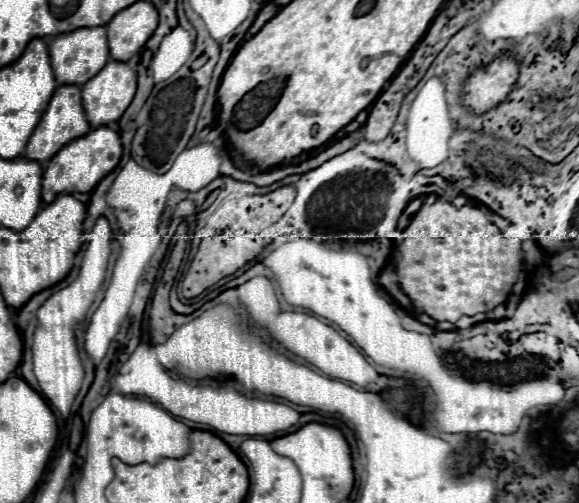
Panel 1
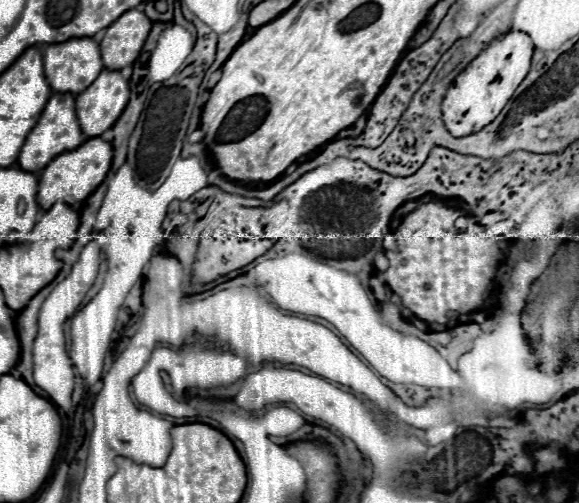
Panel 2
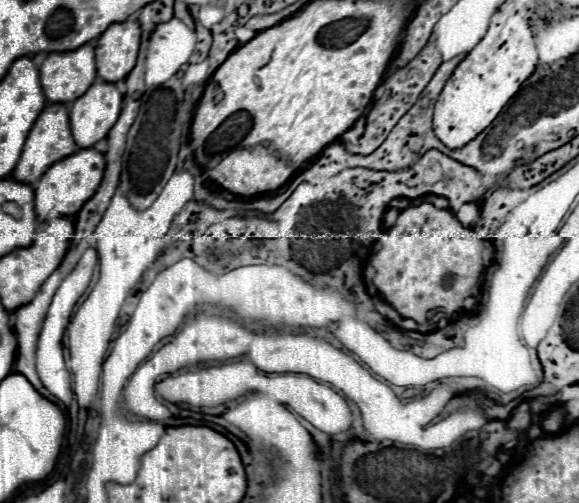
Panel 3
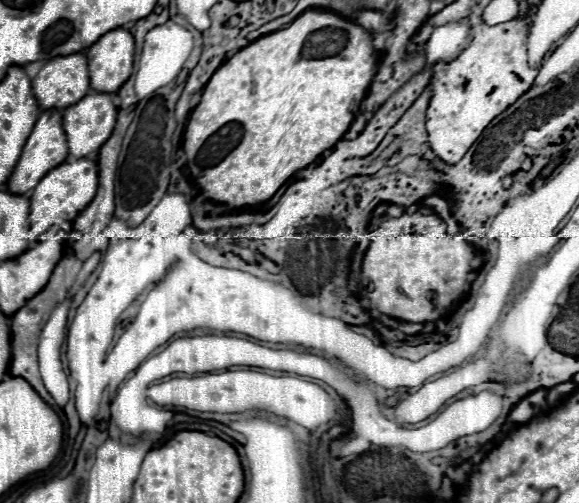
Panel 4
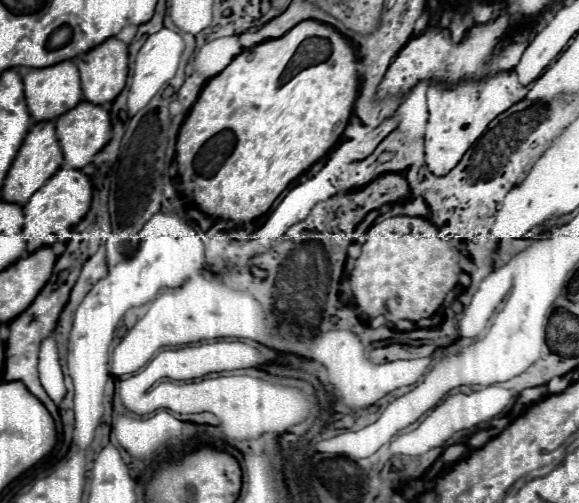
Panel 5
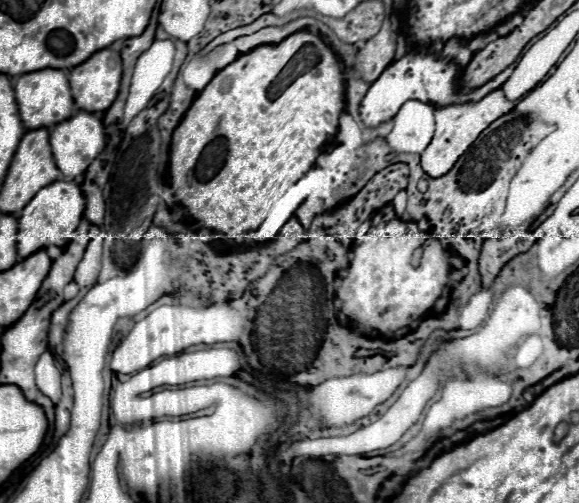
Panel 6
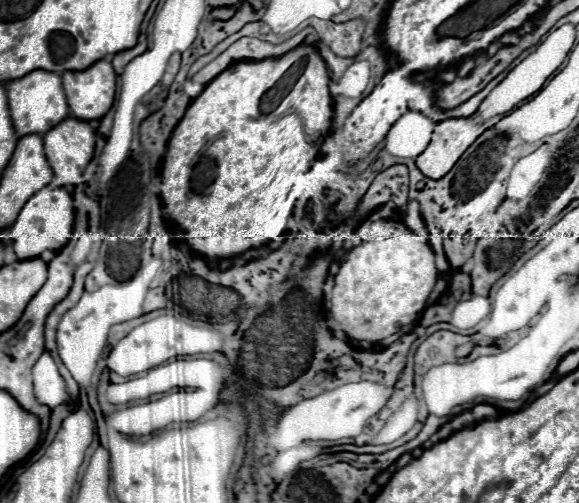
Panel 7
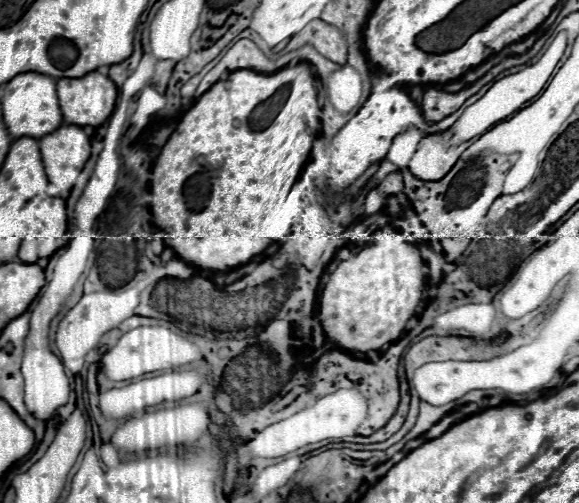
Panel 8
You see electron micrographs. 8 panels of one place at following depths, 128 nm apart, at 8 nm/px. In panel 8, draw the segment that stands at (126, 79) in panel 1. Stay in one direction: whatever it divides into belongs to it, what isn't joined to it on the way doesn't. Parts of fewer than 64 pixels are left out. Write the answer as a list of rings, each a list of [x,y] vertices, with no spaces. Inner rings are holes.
[[[60,126],[56,132],[38,140],[42,164],[48,176],[48,190],[66,198],[90,158],[90,138],[80,126]]]

